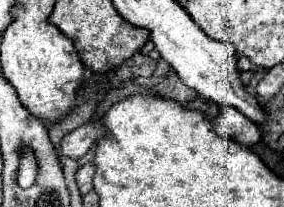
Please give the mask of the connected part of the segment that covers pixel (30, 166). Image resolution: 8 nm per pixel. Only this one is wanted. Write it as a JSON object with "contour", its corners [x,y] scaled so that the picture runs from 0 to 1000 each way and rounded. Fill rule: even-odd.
{"contour":[[[77,729],[70,816],[63,816],[63,894],[70,894],[77,913],[113,903],[120,874],[127,874],[127,836],[134,836],[127,758],[120,758],[106,729]]]}

